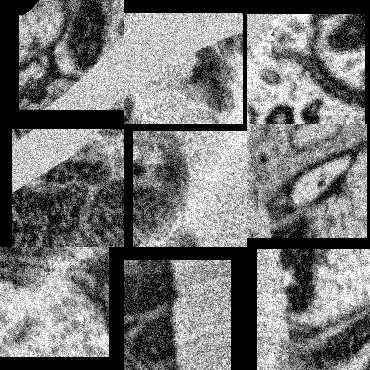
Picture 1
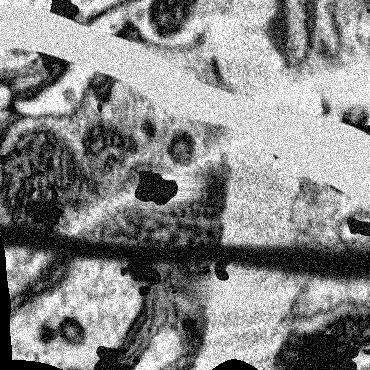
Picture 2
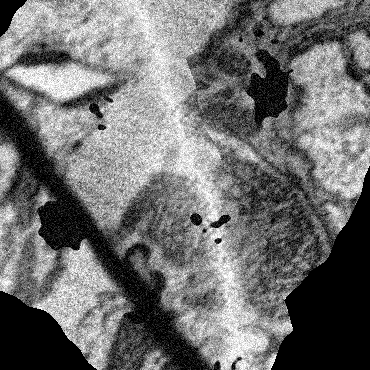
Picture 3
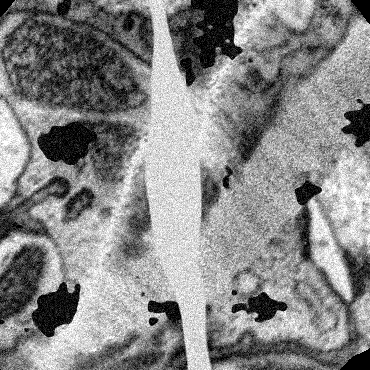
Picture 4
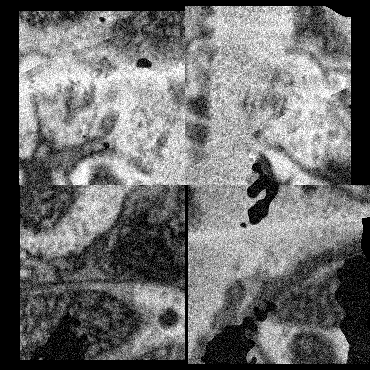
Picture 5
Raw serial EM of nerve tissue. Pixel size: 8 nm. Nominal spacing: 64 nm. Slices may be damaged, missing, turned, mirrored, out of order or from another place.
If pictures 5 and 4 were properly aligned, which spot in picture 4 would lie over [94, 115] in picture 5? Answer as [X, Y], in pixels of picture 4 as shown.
[57, 209]

